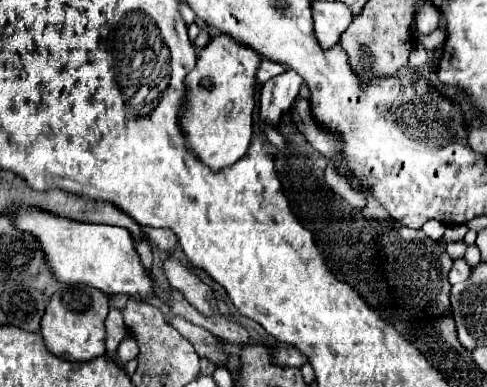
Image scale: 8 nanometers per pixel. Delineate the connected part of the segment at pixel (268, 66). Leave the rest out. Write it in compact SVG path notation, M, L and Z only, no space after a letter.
M262 60L262 64L260 64L260 74L256 74L256 76L258 76L258 80L264 84L266 80L280 76L282 72L286 72L286 66L282 66L282 64L278 64L278 62L272 62L272 60Z

